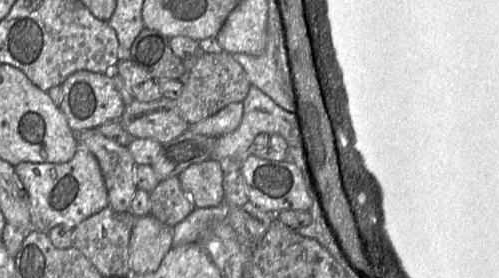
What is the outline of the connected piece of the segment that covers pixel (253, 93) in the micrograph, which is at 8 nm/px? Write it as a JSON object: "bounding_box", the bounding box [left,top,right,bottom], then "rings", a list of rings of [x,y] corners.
{"bounding_box":[211,85,306,180],"rings":[[[250,85],[242,104],[243,116],[241,123],[233,132],[216,138],[211,160],[222,161],[226,158],[246,158],[250,154],[253,141],[258,134],[279,134],[287,143],[286,160],[296,165],[305,180],[306,173],[301,155],[301,132],[296,114],[290,113],[278,106],[269,96],[254,85]]]}

